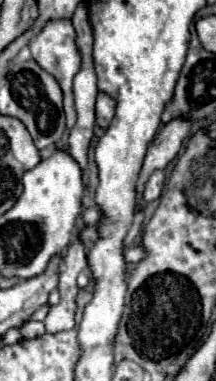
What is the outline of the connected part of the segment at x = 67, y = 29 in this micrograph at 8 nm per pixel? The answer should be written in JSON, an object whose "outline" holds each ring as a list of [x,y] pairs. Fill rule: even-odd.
{"outline":[[[70,20],[48,22],[42,28],[42,32],[32,38],[30,52],[32,52],[32,58],[36,60],[36,64],[40,68],[44,68],[48,74],[52,74],[56,78],[56,82],[60,84],[62,94],[64,94],[64,114],[68,118],[68,124],[74,124],[76,110],[74,110],[74,96],[72,96],[72,80],[74,80],[74,74],[78,72],[78,66],[80,66],[80,54],[78,54],[78,46],[74,42],[74,26],[72,26],[72,22]]]}

